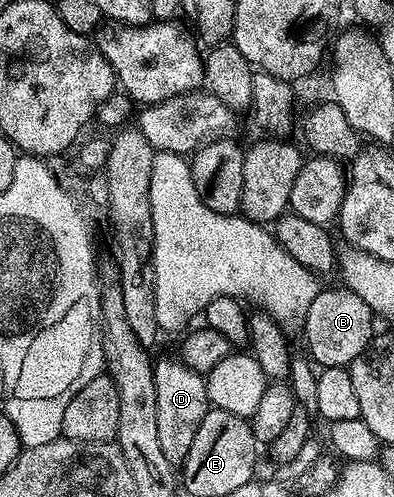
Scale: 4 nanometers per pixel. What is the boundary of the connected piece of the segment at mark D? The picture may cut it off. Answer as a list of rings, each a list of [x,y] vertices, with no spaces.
[[[174,358],[161,361],[158,359],[153,377],[157,383],[155,419],[159,426],[159,447],[169,464],[181,466],[191,450],[191,442],[195,442],[195,430],[199,430],[199,422],[203,422],[211,407],[207,398],[205,376],[194,368],[186,367],[180,359]]]

